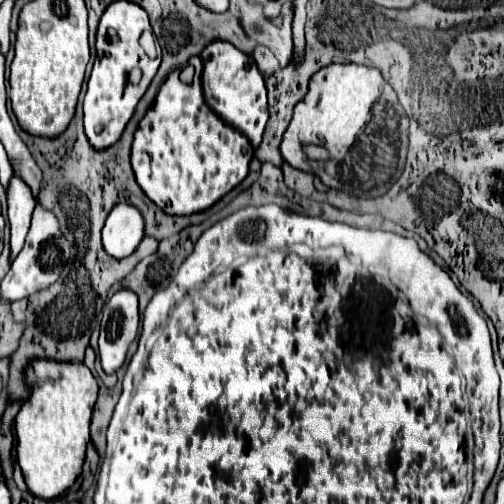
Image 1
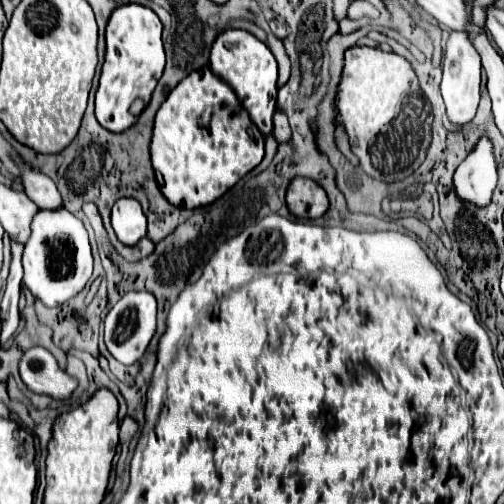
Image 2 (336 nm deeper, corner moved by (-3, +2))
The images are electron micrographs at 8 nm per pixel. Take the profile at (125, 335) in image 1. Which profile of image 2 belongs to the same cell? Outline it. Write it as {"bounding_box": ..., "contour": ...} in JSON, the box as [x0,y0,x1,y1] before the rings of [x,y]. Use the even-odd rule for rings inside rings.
{"bounding_box":[105,291,157,365],"contour":[[[147,291],[125,293],[105,317],[105,345],[109,353],[123,365],[137,363],[145,353],[151,337],[155,335],[155,317],[157,317],[157,303],[151,293]]]}

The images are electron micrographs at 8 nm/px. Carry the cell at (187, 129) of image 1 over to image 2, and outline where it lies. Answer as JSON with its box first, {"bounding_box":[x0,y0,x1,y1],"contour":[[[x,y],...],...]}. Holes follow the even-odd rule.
{"bounding_box":[151,67,265,209],"contour":[[[209,67],[189,73],[163,101],[151,139],[153,169],[163,175],[161,193],[175,207],[195,209],[217,201],[263,159],[265,137],[241,107],[233,89]]]}

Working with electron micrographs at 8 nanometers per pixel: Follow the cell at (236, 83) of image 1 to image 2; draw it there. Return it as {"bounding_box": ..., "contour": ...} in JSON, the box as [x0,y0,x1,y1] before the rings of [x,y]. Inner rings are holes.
{"bounding_box":[209,29,277,135],"contour":[[[227,29],[213,43],[209,67],[217,77],[227,81],[231,89],[235,89],[235,95],[247,109],[251,121],[255,121],[263,135],[269,135],[273,131],[273,111],[277,103],[277,61],[269,47],[249,31]]]}

